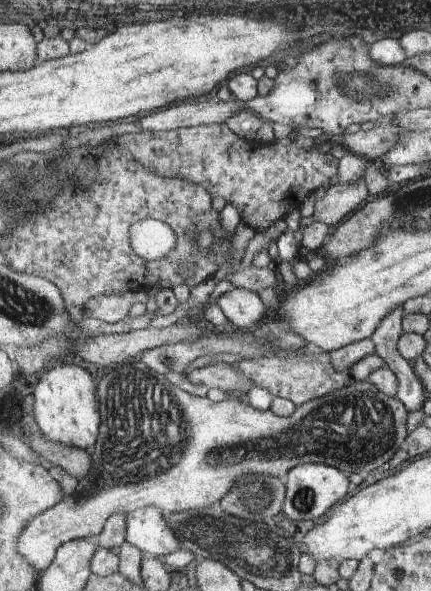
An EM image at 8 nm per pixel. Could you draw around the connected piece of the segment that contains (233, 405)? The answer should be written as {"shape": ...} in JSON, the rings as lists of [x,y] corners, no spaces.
{"shape":[[[142,360],[138,362],[134,361],[133,364],[124,363],[121,366],[109,369],[97,387],[99,399],[101,400],[101,431],[94,446],[94,452],[91,454],[93,465],[90,472],[79,480],[78,488],[76,488],[74,494],[64,496],[50,510],[31,519],[17,540],[17,551],[37,572],[42,572],[42,570],[47,569],[54,562],[58,549],[64,543],[74,539],[99,536],[105,529],[105,524],[114,513],[126,512],[126,514],[130,514],[132,511],[150,505],[159,506],[166,514],[179,513],[180,511],[189,511],[192,509],[213,508],[214,505],[220,504],[221,500],[233,490],[239,479],[244,479],[246,475],[266,475],[285,479],[290,470],[302,463],[324,463],[341,469],[347,475],[354,474],[354,472],[362,472],[363,475],[366,475],[368,472],[384,466],[388,460],[392,460],[392,456],[400,450],[400,446],[403,446],[409,436],[408,426],[406,426],[409,410],[406,408],[406,405],[397,396],[393,397],[386,394],[382,389],[379,389],[374,383],[370,382],[370,380],[352,382],[347,387],[342,387],[340,390],[331,392],[329,395],[308,401],[302,406],[297,407],[287,417],[281,417],[271,408],[267,411],[253,408],[247,401],[243,401],[238,397],[230,396],[226,400],[213,402],[210,398],[203,396],[202,391],[191,393],[182,390],[179,386],[172,384],[170,380],[166,380],[165,375],[156,372],[147,364],[144,364]]]}

